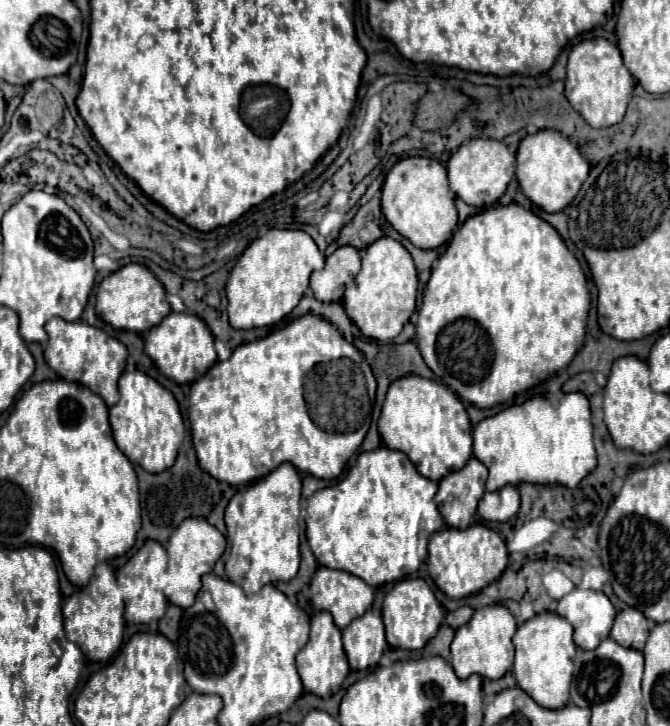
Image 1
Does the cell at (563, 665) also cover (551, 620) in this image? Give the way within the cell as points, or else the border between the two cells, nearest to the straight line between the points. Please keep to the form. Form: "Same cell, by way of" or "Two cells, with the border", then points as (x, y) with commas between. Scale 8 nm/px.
Same cell, by way of (556, 666)

